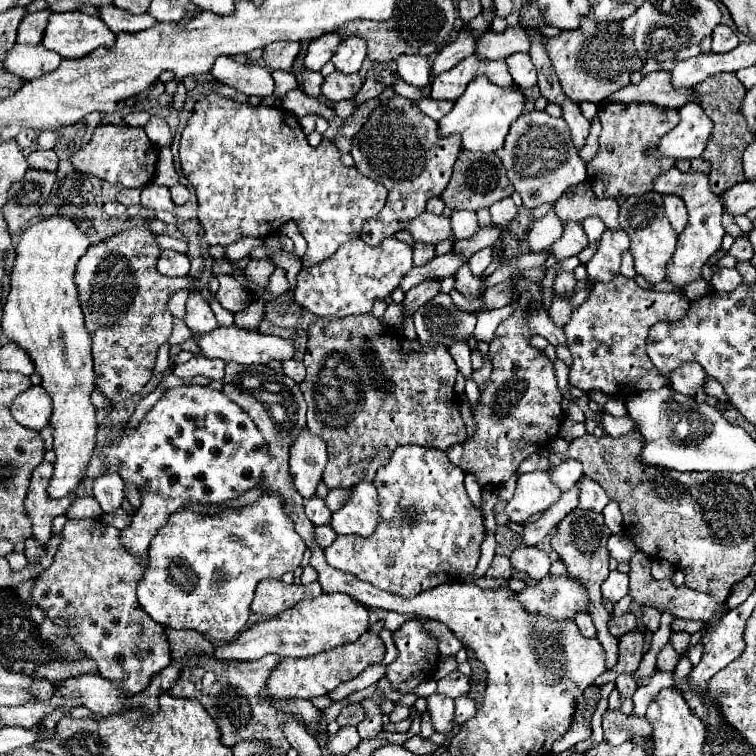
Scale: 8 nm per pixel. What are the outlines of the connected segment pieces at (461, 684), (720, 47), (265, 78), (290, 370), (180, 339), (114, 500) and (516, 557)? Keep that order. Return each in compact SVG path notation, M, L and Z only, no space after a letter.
M458 670L450 672L442 680L438 680L438 694L444 694L448 698L460 698L462 694L468 694L470 690L470 678L460 674Z
M718 24L712 32L712 52L716 54L724 54L724 52L730 52L734 50L736 46L740 44L738 36L732 32L732 28L724 26L724 24Z
M220 56L214 68L210 68L214 80L224 82L248 96L270 96L274 92L274 80L268 68L240 64L228 56Z
M284 360L282 362L282 368L284 368L284 374L286 376L290 376L294 382L302 382L304 380L304 376L306 376L306 368L304 368L304 364L300 362L300 360Z
M174 318L174 326L172 330L172 334L168 339L168 344L170 347L181 345L187 339L191 338L192 333L190 332L189 328L186 326L185 322Z
M104 472L94 480L94 496L100 502L102 510L112 514L120 508L120 502L124 498L124 482L118 472Z
M516 546L510 554L510 562L516 570L528 572L530 578L544 578L550 570L550 558L536 546Z

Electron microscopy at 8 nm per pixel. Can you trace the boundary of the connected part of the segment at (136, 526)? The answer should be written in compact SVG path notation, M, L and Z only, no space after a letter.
M142 492L142 506L134 514L132 524L122 530L122 542L124 546L138 558L144 560L148 554L148 546L156 532L166 524L168 516L176 508L168 508L170 500L162 498L160 494L154 492Z

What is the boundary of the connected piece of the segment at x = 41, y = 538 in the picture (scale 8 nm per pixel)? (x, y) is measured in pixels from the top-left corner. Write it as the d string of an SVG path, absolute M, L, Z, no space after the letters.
M42 462L36 472L32 472L30 478L30 492L26 496L26 512L32 520L34 538L40 544L46 544L52 532L52 520L68 510L68 506L74 502L76 494L64 496L60 500L52 500L48 496L48 482L52 478L52 462Z

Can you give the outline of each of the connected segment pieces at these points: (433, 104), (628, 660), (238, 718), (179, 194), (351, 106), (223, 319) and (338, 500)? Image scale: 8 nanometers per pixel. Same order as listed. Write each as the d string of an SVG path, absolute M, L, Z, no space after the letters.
M422 98L420 102L418 102L418 108L426 114L426 116L430 116L432 120L440 120L442 116L446 116L450 110L452 110L452 102L448 102L448 100L444 100L444 102L440 102L440 100L432 100L432 98Z
M640 630L636 632L626 632L620 638L620 656L618 656L618 664L612 670L606 670L602 676L596 678L596 684L602 686L610 680L616 680L620 674L632 674L640 660L642 660L642 646L644 646L644 636Z
M166 630L166 634L168 634L170 646L172 646L174 660L180 660L190 652L202 654L202 660L198 664L186 664L186 668L182 670L182 674L176 680L170 694L174 698L198 700L206 708L206 712L214 718L214 722L218 724L220 742L224 746L232 748L242 740L260 740L260 742L268 742L272 748L276 748L284 754L290 750L290 744L282 732L284 720L292 718L302 724L302 718L298 714L278 710L274 704L274 698L266 694L266 680L268 680L272 668L276 668L276 664L280 662L280 656L268 654L256 662L238 662L238 660L222 662L222 660L212 658L214 644L208 642L200 632Z
M182 184L172 186L172 188L170 188L170 194L172 194L172 200L174 200L174 204L176 204L176 206L186 204L186 202L188 202L188 198L190 198L188 188L186 188L186 186L182 186Z
M344 100L344 102L336 102L336 104L334 104L334 112L336 112L336 116L340 116L340 118L352 116L354 110L356 110L356 102L354 102L354 100Z
M212 300L212 302L210 302L210 308L212 308L212 312L216 314L216 320L218 320L220 326L232 326L232 324L234 324L234 314L228 312L228 310L224 310L218 300Z
M340 488L338 490L330 490L328 496L324 498L326 504L328 504L328 508L330 508L330 512L340 510L346 504L346 500L350 498L350 494L352 494L352 490L340 490Z

